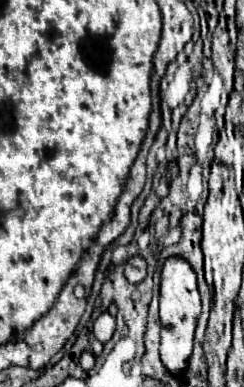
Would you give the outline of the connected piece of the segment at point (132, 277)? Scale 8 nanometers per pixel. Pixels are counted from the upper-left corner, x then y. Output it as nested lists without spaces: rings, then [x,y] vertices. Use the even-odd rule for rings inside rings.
[[[130,257],[126,261],[126,267],[124,267],[124,277],[130,281],[130,283],[140,283],[147,275],[147,263],[140,257]]]

